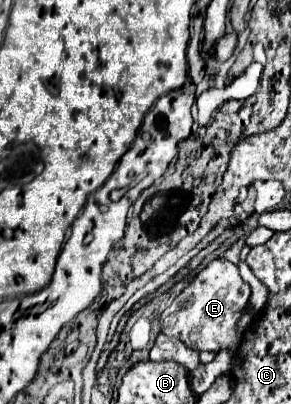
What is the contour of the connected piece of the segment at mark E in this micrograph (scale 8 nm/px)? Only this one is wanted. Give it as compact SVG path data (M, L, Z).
M216 259L200 271L178 295L178 299L160 315L162 333L180 339L190 349L218 353L236 343L238 337L234 337L234 329L238 323L238 313L242 313L248 301L250 285L240 277L238 267L226 259Z

